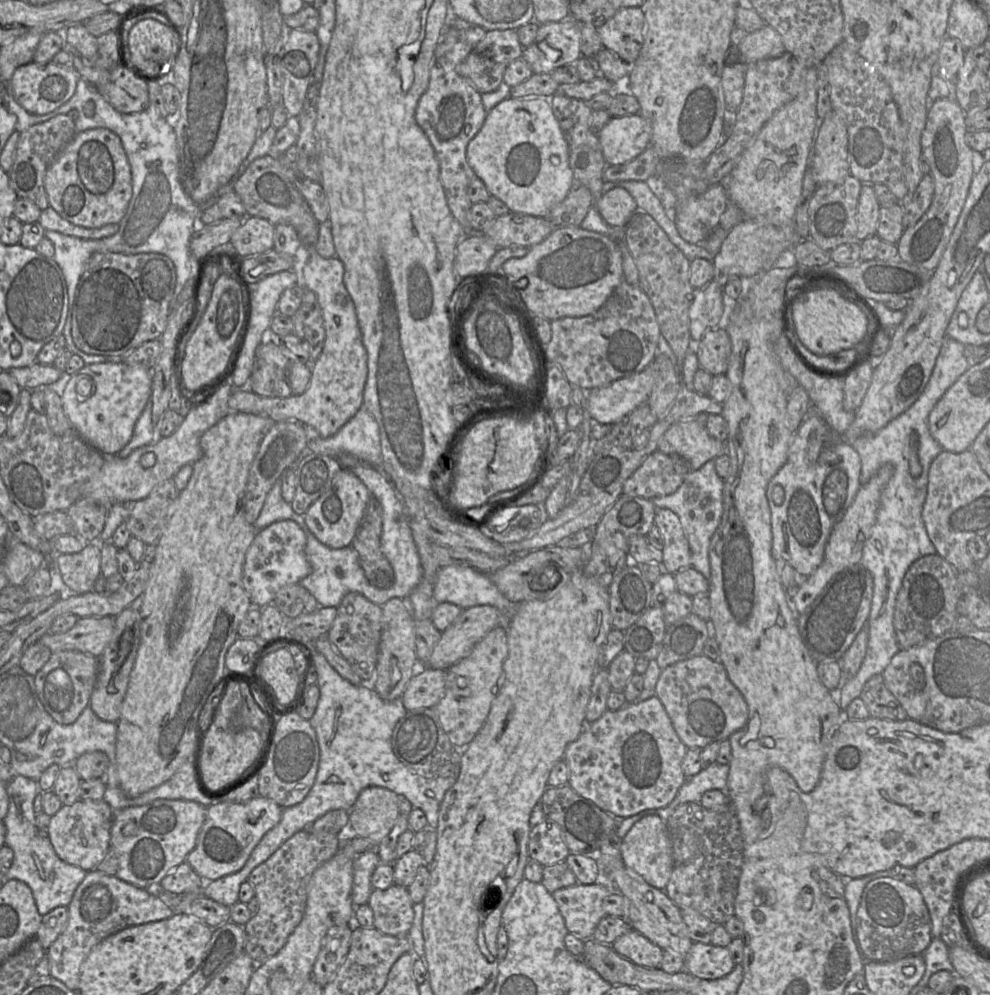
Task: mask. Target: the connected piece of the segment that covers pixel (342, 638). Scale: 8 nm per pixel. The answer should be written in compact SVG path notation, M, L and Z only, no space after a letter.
M350 592L337 607L337 614L327 637L337 651L349 662L361 680L369 680L375 672L382 635L382 606L360 593Z

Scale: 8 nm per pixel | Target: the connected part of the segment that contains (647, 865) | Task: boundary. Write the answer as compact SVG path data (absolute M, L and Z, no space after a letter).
M658 815L637 821L621 842L621 859L626 867L641 876L649 885L664 889L673 871L673 847L666 822Z

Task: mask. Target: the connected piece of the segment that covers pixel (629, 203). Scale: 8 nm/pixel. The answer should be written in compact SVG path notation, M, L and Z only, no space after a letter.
M622 187L604 192L595 200L595 207L607 224L618 227L625 227L638 210L634 198Z

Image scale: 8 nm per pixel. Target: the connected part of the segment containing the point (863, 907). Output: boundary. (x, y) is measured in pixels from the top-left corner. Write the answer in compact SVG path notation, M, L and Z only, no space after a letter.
M891 877L874 879L865 886L856 922L859 943L867 960L889 961L921 955L933 939L930 914L918 888Z

